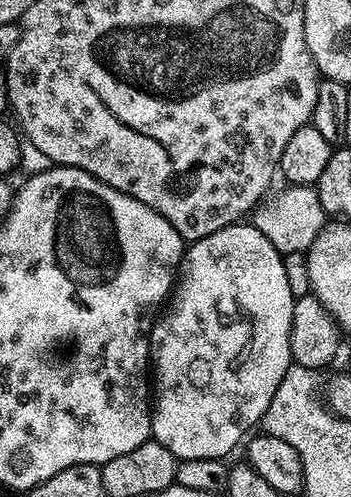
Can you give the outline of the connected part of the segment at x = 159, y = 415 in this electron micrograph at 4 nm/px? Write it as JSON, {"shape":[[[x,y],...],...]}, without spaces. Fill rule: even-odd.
{"shape":[[[252,223],[228,225],[184,250],[179,284],[171,297],[169,313],[162,312],[154,320],[153,332],[149,334],[151,377],[155,382],[152,440],[167,447],[178,461],[228,458],[237,440],[239,445],[250,432],[248,429],[264,418],[275,390],[283,383],[283,375],[293,364],[291,315],[295,299],[287,283],[285,258]]]}

